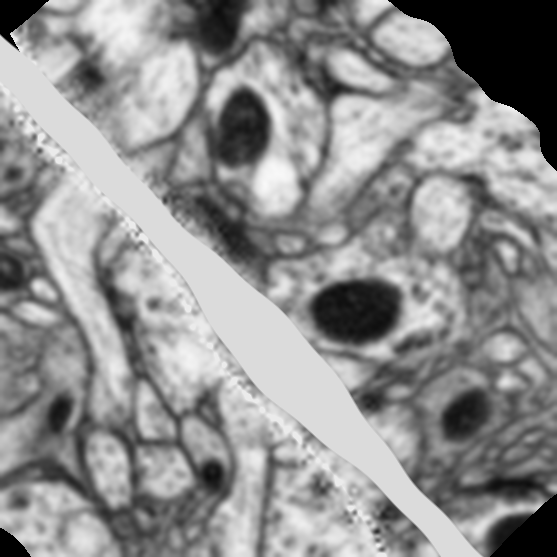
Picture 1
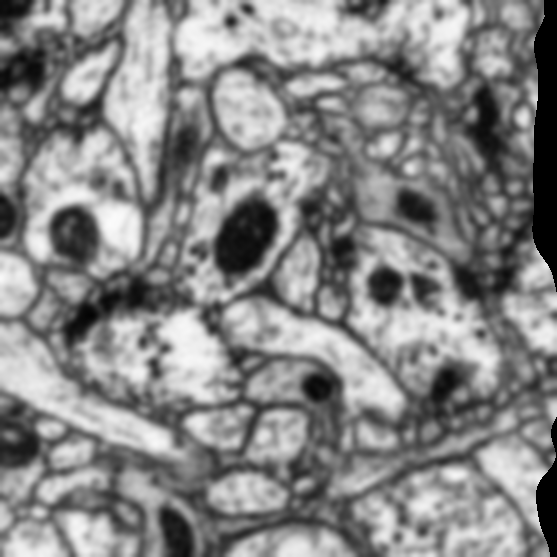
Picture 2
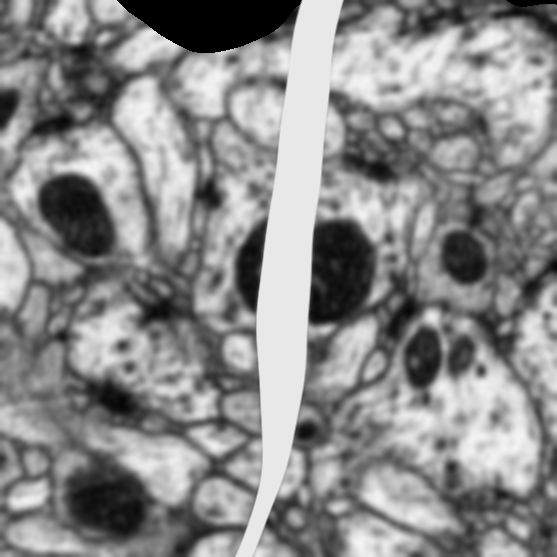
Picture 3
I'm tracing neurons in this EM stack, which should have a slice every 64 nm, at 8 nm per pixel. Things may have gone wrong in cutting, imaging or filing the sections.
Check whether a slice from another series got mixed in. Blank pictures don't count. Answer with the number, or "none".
none

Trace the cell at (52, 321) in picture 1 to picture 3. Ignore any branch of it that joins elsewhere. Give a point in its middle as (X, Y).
(28, 497)

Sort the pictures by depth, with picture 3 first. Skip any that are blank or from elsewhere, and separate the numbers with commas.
3, 1, 2

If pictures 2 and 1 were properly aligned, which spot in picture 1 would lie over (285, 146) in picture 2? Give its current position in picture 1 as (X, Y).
(443, 272)

